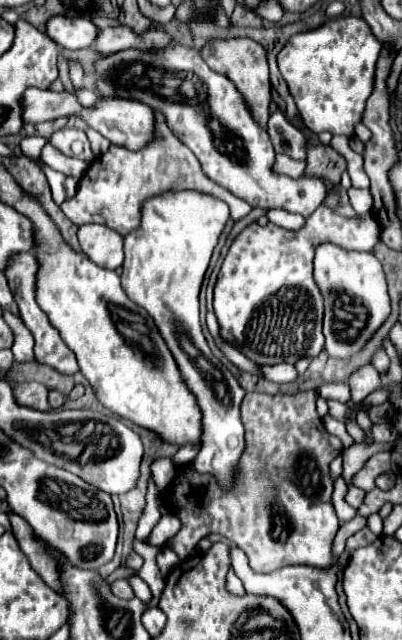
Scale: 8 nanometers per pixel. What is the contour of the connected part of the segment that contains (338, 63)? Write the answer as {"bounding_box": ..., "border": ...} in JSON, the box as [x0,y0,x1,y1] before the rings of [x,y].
{"bounding_box":[277,16,381,136],"border":[[[357,16],[333,18],[315,30],[291,36],[279,52],[277,62],[307,128],[317,134],[327,130],[331,134],[353,136],[353,128],[363,116],[365,100],[373,90],[379,50],[381,42],[369,24]]]}

